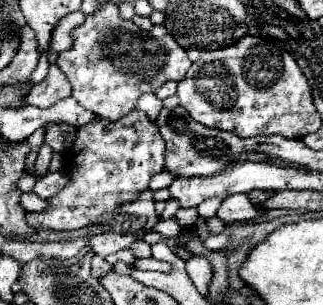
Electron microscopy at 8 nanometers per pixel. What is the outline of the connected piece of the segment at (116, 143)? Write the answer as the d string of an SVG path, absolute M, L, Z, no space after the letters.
M133 110L117 122L95 118L89 126L81 126L71 154L73 158L65 166L69 184L51 198L45 212L27 214L29 226L43 224L53 230L75 230L89 226L101 214L113 212L115 208L137 200L149 188L151 176L165 168L163 138L157 126L141 110Z

